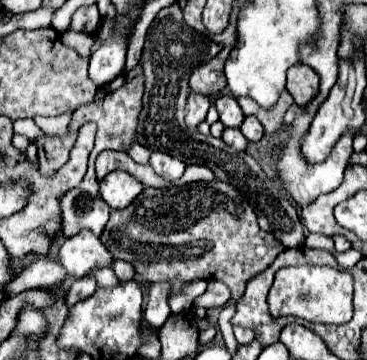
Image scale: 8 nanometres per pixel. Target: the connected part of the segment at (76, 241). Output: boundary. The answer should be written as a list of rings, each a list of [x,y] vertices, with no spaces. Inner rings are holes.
[[[81,230],[79,234],[65,238],[57,258],[67,268],[67,274],[71,274],[73,278],[87,276],[95,264],[111,264],[111,254],[101,244],[101,240],[91,234],[91,230]]]

